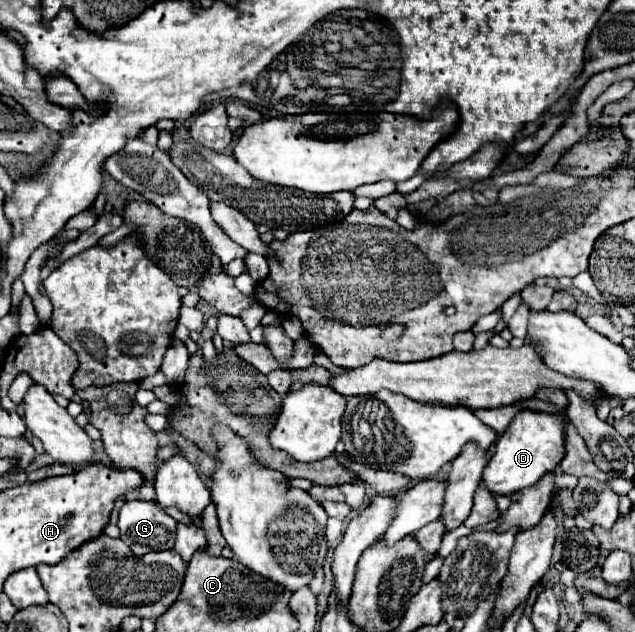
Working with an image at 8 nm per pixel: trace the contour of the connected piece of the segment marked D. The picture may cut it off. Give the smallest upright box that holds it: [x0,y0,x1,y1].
[483,408,565,496]

